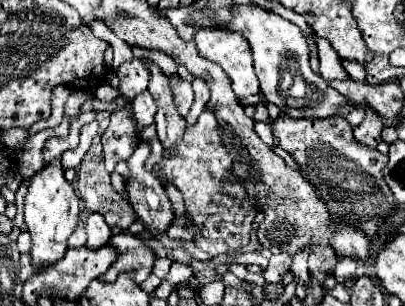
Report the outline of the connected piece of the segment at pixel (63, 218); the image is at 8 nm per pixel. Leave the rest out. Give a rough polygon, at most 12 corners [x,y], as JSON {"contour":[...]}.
{"contour":[[59,159],[31,177],[25,225],[31,263],[63,259],[79,197]]}

